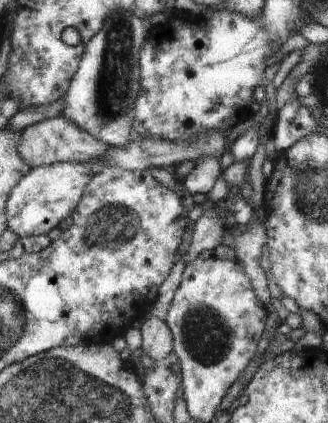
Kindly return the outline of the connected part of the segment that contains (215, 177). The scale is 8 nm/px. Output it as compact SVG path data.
M204 156L194 162L194 169L185 177L184 185L192 195L208 194L214 185L221 183L220 159Z

